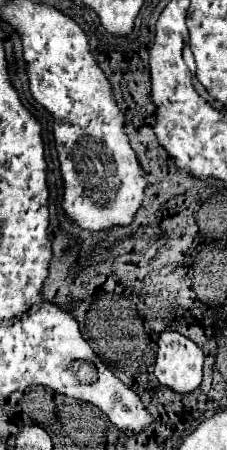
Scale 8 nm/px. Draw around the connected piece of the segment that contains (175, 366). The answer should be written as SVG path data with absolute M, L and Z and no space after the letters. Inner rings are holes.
M164 331L158 337L154 375L178 393L190 393L202 383L202 349L178 331Z

